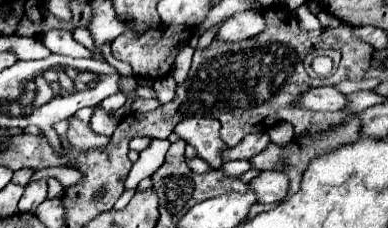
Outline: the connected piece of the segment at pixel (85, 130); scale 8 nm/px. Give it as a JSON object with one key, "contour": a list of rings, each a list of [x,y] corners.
{"contour":[[[71,117],[71,127],[67,131],[67,139],[71,141],[71,145],[79,151],[89,151],[89,149],[105,149],[111,139],[105,135],[95,133],[87,123],[79,121],[77,117]]]}

